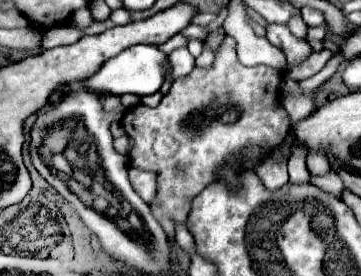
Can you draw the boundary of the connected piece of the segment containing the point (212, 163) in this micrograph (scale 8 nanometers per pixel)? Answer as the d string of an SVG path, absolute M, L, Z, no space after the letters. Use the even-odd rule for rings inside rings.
M224 36L222 44L216 50L212 66L208 68L196 66L188 76L178 78L156 108L138 104L136 110L130 108L130 112L124 114L122 126L126 134L134 140L130 162L136 168L152 170L158 174L158 198L156 198L158 206L152 206L152 214L156 216L156 220L162 224L164 232L170 238L174 238L174 222L188 218L192 202L188 200L188 188L196 196L200 190L204 190L208 184L214 182L214 172L228 158L228 154L234 154L240 148L250 146L250 142L264 144L264 148L274 148L284 140L290 128L290 116L278 104L280 82L282 82L282 72L276 68L242 66L236 58L236 40L232 36ZM158 136L166 136L166 150L158 146Z

